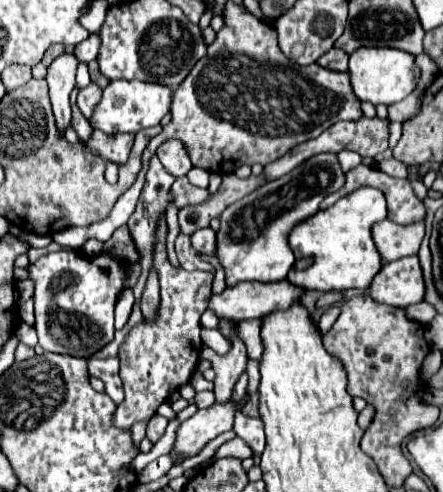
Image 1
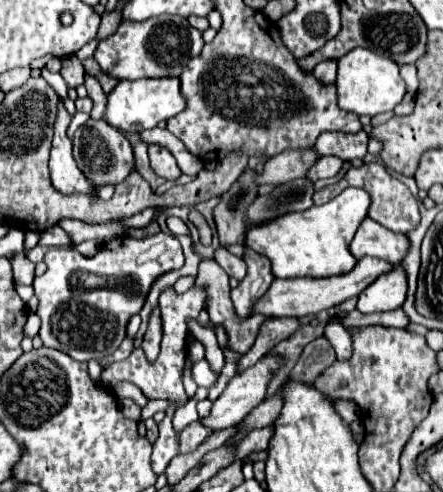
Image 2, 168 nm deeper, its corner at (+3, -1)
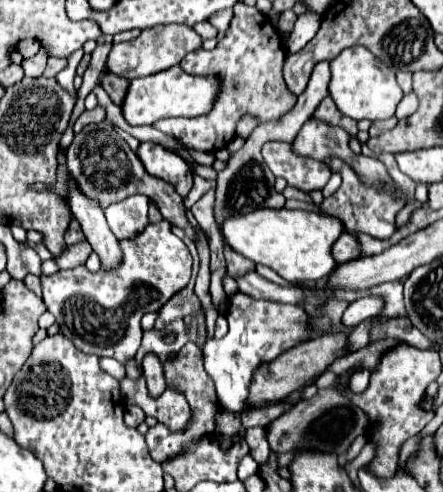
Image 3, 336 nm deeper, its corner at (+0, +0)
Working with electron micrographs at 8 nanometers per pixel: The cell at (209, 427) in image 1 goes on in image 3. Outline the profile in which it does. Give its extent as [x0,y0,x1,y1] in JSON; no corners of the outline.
[248,333,348,407]

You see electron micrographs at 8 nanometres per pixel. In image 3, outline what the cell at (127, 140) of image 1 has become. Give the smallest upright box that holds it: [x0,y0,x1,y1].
[66,127,196,239]

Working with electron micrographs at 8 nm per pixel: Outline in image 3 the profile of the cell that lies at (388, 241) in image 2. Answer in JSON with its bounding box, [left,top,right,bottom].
[332,233,360,265]

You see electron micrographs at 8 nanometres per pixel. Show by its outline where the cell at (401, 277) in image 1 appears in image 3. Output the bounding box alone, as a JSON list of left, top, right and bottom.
[342,297,382,327]

